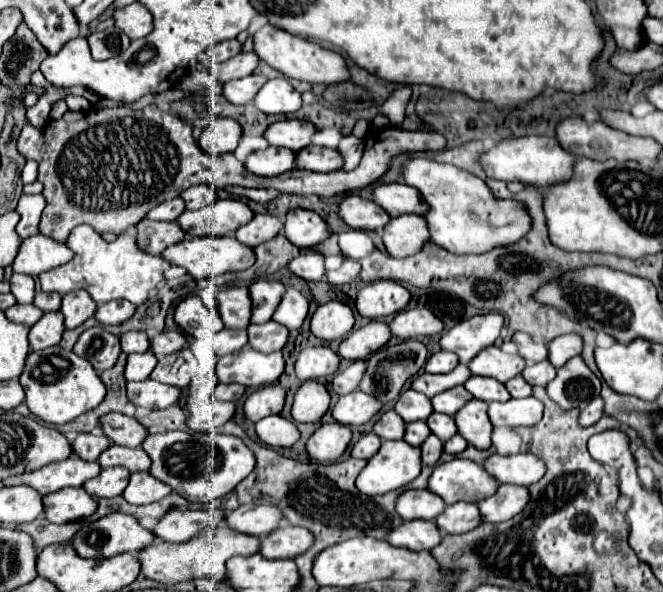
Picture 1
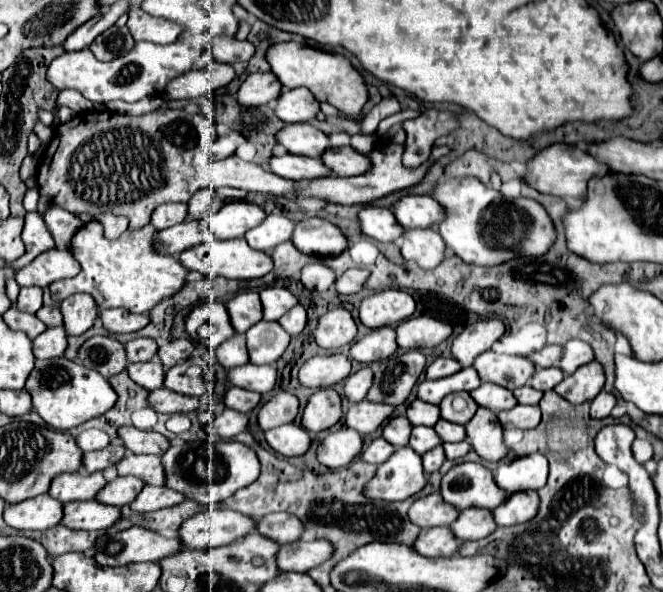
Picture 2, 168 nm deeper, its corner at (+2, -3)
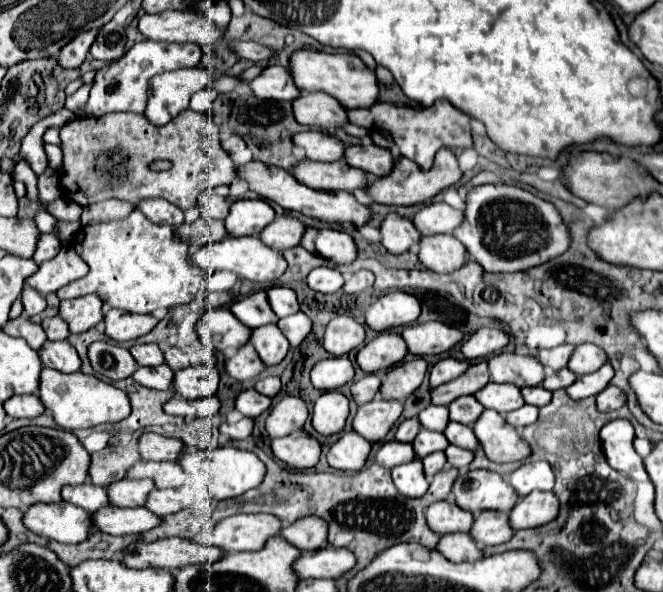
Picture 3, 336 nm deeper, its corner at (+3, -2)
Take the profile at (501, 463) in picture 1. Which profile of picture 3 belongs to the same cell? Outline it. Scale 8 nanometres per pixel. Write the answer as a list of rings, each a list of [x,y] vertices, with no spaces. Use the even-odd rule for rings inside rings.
[[[538,460],[520,466],[508,476],[508,484],[520,494],[526,496],[532,490],[552,490],[554,488],[554,472],[548,462]]]

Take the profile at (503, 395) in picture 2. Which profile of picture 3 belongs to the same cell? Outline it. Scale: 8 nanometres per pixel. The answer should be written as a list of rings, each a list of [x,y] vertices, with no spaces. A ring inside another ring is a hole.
[[[490,382],[480,392],[476,392],[474,396],[484,408],[494,408],[500,414],[516,410],[516,408],[520,408],[524,404],[520,388],[516,388],[514,384]]]

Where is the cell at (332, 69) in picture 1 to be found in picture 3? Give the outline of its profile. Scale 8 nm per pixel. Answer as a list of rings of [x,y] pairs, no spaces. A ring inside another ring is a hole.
[[[296,50],[288,60],[288,70],[292,72],[292,78],[296,86],[304,90],[320,90],[330,96],[334,96],[346,110],[352,108],[368,108],[378,98],[378,80],[372,70],[364,66],[364,62],[350,52],[344,54],[328,54],[328,52],[316,52],[316,50]]]

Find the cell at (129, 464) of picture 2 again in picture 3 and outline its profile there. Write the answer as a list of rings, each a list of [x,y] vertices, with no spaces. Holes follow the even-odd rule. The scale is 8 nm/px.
[[[140,460],[128,470],[128,478],[152,478],[156,488],[178,488],[186,474],[178,462],[146,462]]]

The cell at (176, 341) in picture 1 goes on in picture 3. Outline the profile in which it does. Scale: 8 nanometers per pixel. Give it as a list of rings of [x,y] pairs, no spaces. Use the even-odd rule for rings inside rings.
[[[168,348],[164,352],[164,358],[166,358],[166,364],[176,372],[176,370],[182,370],[182,368],[188,368],[188,366],[196,366],[200,364],[198,360],[198,354],[194,350],[182,350],[182,348]]]

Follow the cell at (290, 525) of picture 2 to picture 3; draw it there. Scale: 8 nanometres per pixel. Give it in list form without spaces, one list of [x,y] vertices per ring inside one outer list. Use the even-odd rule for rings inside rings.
[[[304,516],[280,530],[280,536],[300,550],[314,550],[326,544],[328,526],[322,518]]]

